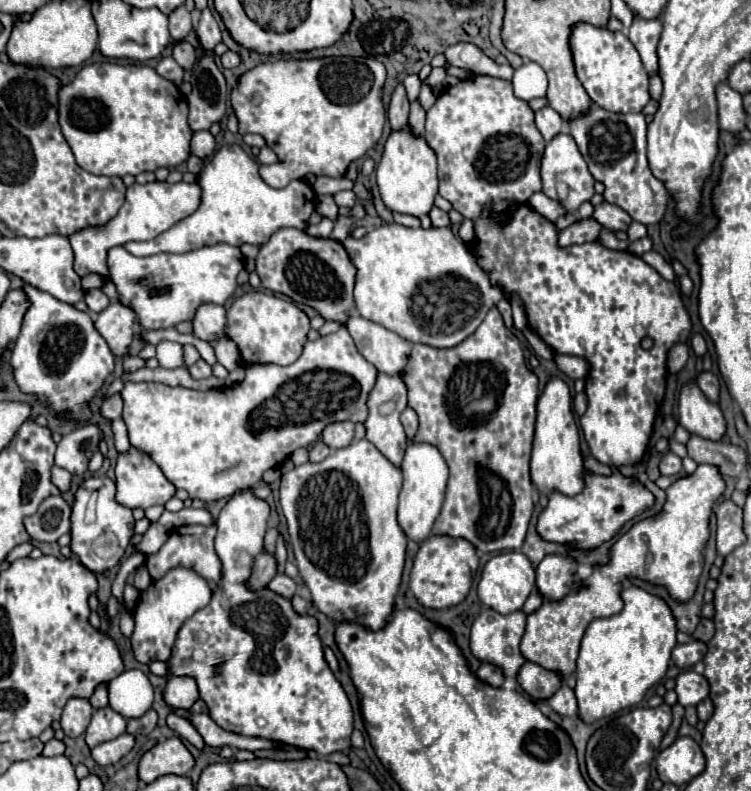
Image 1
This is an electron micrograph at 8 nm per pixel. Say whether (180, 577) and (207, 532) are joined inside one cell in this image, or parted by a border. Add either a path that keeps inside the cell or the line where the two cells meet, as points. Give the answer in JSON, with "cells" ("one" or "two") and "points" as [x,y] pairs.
{"cells":"two","points":[[152,581],[160,580],[163,576],[167,575],[167,572],[175,568],[183,567],[194,570],[212,585]]}

